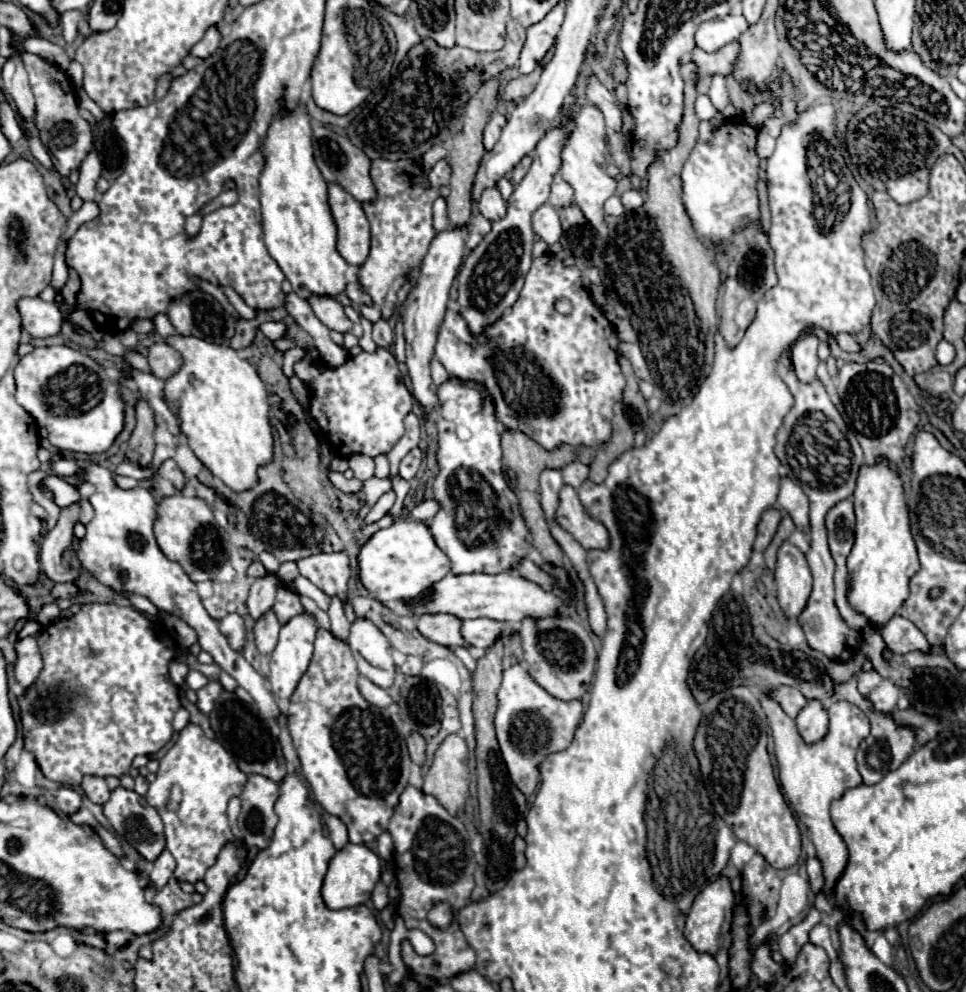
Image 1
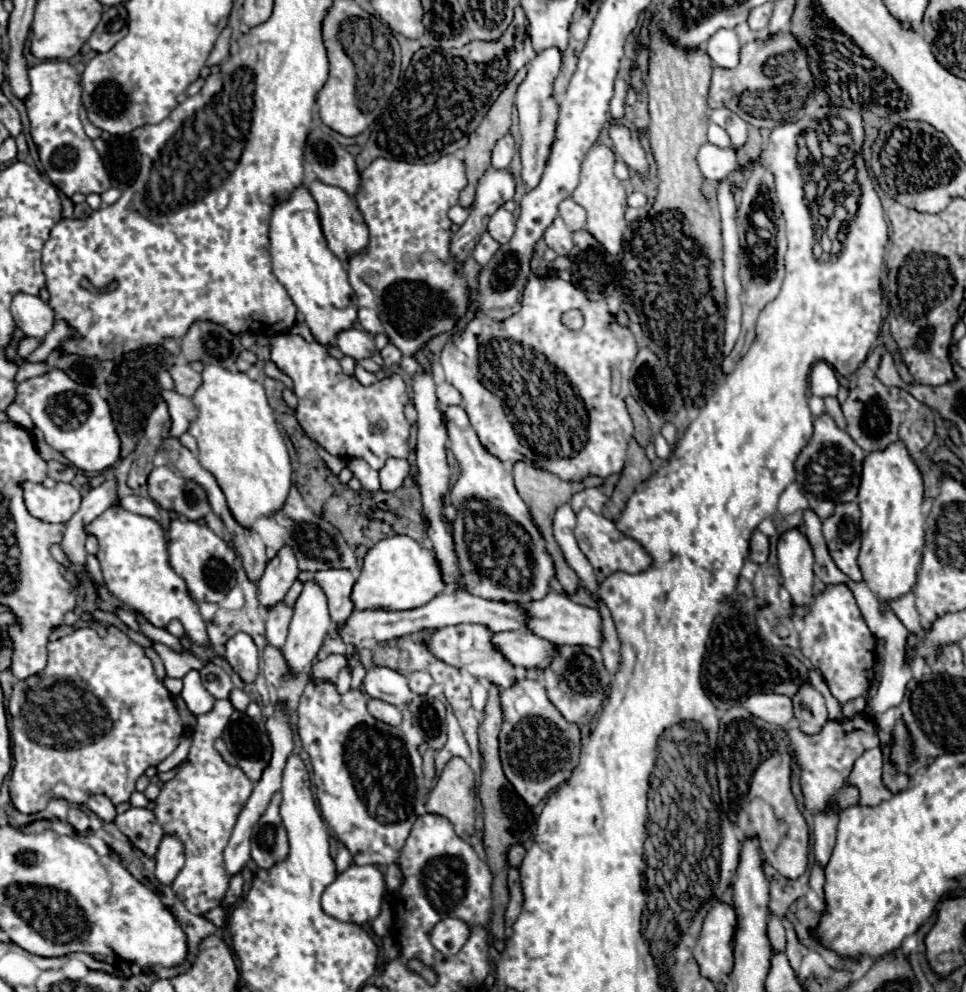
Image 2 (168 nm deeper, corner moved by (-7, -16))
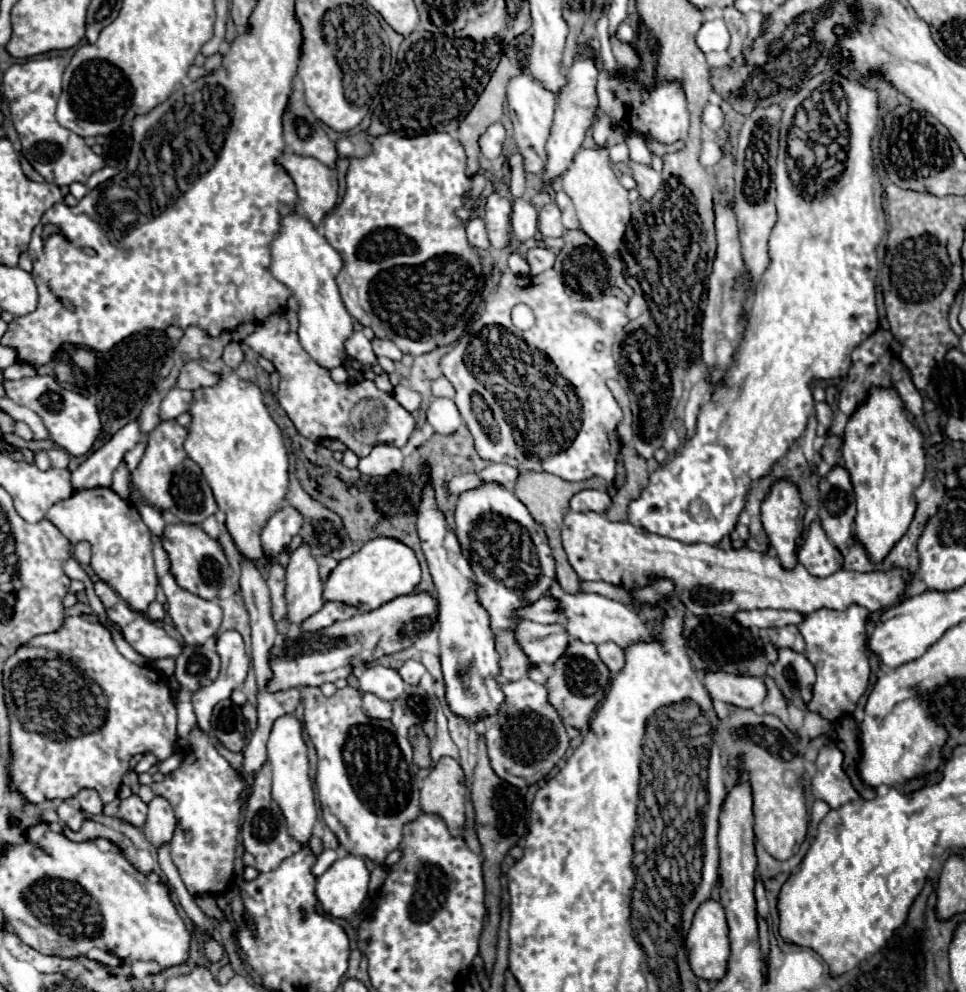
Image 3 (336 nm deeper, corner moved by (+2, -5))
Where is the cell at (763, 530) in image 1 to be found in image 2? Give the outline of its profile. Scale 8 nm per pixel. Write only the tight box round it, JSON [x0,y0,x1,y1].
[749,532,769,564]

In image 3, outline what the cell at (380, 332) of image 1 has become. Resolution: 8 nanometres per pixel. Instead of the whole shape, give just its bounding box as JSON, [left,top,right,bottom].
[372,337,402,361]

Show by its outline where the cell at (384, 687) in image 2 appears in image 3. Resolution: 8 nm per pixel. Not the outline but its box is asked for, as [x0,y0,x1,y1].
[358,665,404,701]

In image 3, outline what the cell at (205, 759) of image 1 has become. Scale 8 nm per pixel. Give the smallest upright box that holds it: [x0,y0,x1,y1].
[152,725,240,895]

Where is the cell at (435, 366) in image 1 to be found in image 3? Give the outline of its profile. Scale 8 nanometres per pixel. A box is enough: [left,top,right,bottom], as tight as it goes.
[432,377,454,397]

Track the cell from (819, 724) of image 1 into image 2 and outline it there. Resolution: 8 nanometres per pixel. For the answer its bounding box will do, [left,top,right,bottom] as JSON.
[791,682,829,732]

